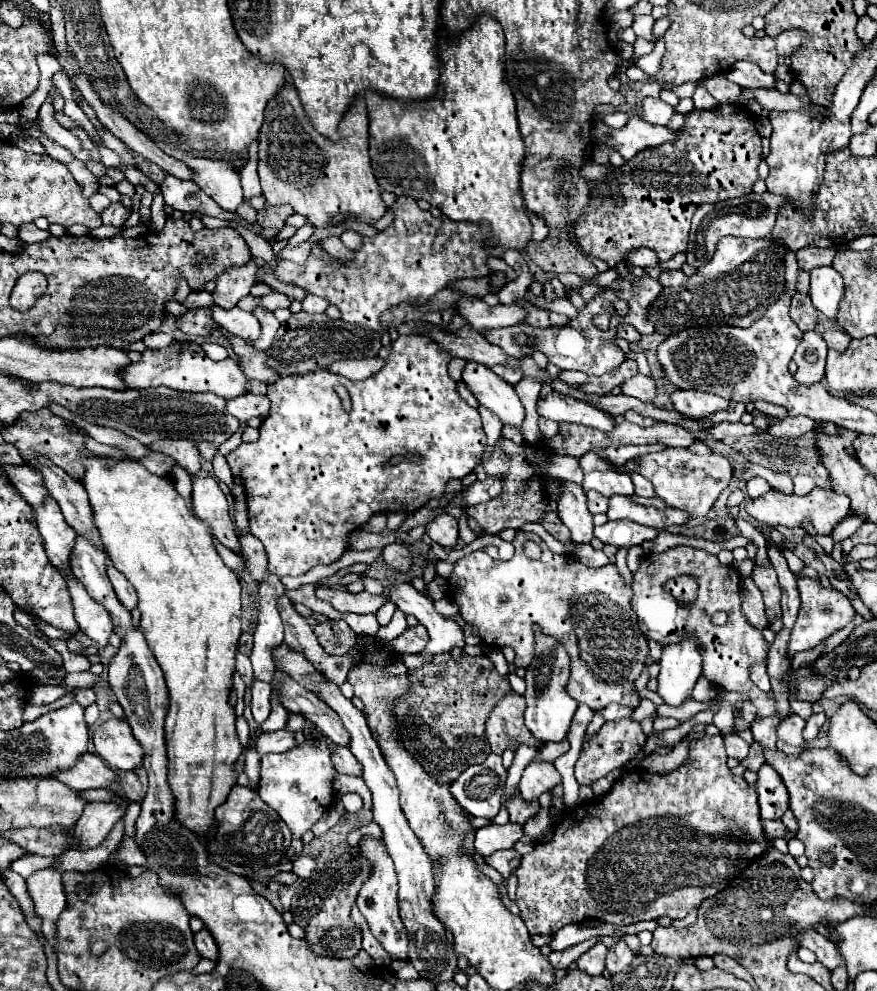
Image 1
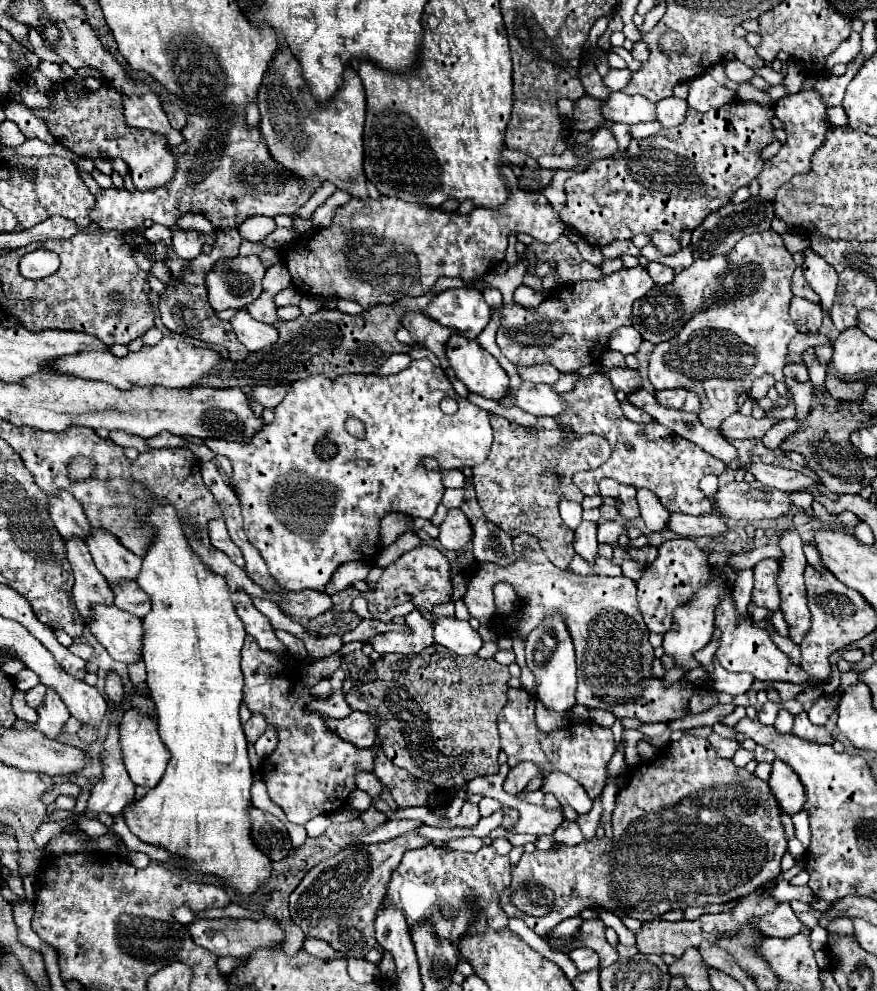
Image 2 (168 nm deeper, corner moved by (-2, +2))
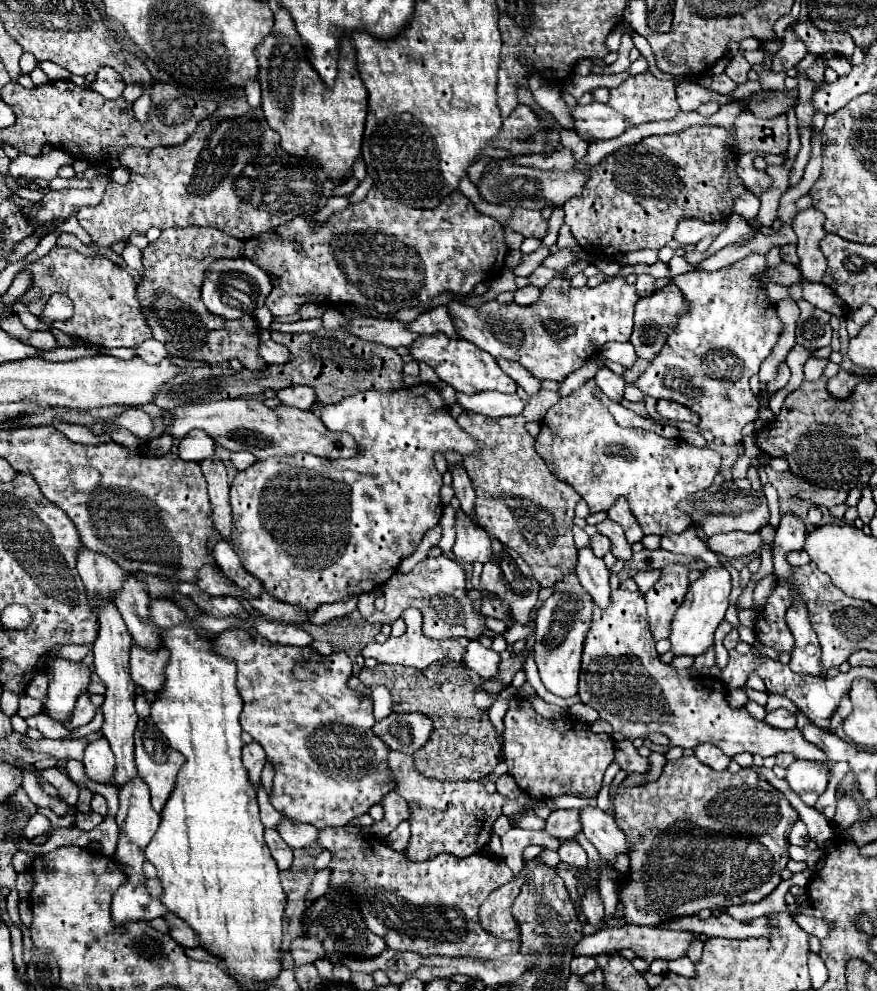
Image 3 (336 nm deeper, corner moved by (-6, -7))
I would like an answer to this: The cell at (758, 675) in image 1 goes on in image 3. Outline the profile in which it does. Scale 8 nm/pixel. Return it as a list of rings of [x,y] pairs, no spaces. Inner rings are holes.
[[[785,709],[769,711],[767,717],[765,717],[765,721],[769,725],[773,725],[773,727],[779,727],[779,729],[791,729],[791,727],[795,727],[795,717],[789,711],[785,711]]]

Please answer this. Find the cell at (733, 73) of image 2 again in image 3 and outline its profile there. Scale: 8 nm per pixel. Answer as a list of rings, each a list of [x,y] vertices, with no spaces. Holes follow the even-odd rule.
[[[723,73],[723,75],[713,77],[711,89],[713,89],[715,93],[733,93],[733,91],[737,89],[737,83],[735,83],[731,77],[727,77],[727,75]]]

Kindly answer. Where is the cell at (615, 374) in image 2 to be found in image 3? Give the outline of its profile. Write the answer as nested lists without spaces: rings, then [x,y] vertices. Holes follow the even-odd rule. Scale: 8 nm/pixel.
[[[601,367],[595,375],[595,381],[599,385],[599,389],[613,401],[621,401],[623,399],[623,391],[625,391],[625,381],[613,373],[611,369],[607,367]]]

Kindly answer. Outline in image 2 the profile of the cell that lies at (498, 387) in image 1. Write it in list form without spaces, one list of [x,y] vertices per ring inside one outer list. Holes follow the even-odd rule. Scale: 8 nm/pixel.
[[[453,334],[445,354],[449,368],[453,368],[455,376],[469,388],[469,392],[493,400],[501,400],[505,396],[509,376],[477,340]]]

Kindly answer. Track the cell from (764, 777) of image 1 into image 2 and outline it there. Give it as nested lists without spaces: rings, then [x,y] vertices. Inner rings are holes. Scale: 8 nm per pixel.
[[[783,760],[773,762],[769,786],[785,814],[797,814],[803,810],[805,790],[801,788],[801,780],[797,780],[797,772],[793,772]]]

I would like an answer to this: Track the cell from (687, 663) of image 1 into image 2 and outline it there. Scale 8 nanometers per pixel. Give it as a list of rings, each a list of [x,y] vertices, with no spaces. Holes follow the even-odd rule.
[[[721,566],[721,572],[715,570],[713,580],[709,580],[709,584],[705,584],[705,588],[701,588],[701,592],[697,592],[697,596],[693,596],[693,600],[689,600],[689,604],[683,604],[673,610],[673,626],[669,628],[669,632],[665,632],[663,650],[665,650],[665,654],[671,654],[675,658],[677,666],[681,666],[685,670],[693,670],[699,666],[697,660],[693,658],[693,652],[697,652],[709,644],[713,630],[715,630],[715,624],[713,624],[715,608],[721,602],[721,596],[725,596],[727,588],[729,588],[729,592],[733,590],[735,578],[737,578],[737,572],[733,568]]]

